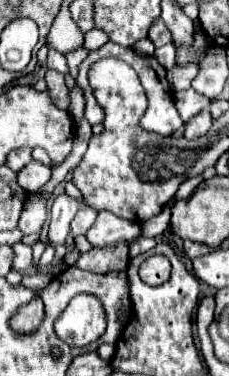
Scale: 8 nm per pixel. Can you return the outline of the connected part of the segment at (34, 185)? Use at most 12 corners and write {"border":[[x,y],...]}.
{"border":[[30,161],[18,185],[34,193],[50,179],[50,167]]}

